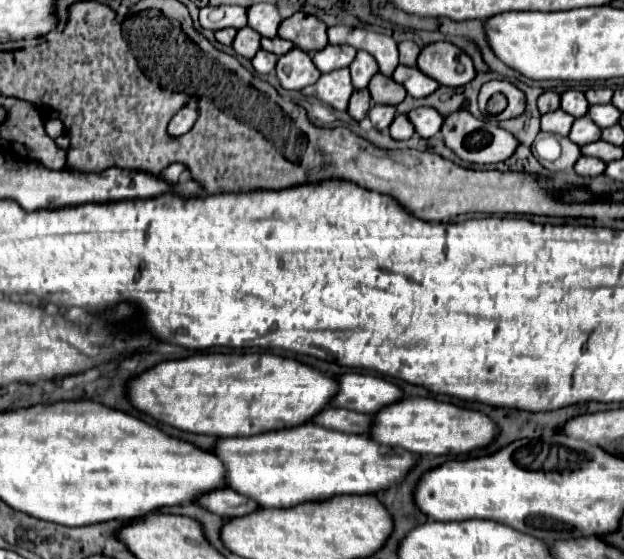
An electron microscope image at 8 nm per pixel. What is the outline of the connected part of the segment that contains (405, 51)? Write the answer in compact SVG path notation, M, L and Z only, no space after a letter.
M402 41L398 45L400 49L400 63L402 65L416 65L416 59L420 55L420 47L414 41Z

